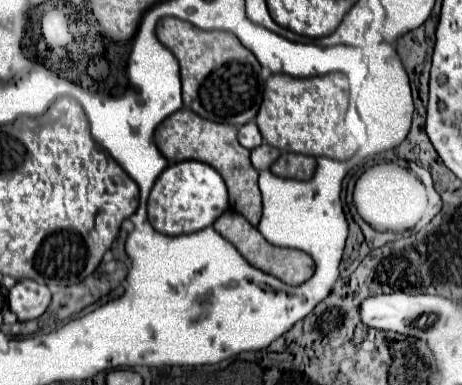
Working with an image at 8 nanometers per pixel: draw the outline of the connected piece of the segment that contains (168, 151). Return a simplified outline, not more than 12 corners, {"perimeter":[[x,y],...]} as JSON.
{"perimeter":[[180,108],[154,132],[172,162],[210,164],[230,208],[262,216],[258,172],[236,128]]}

